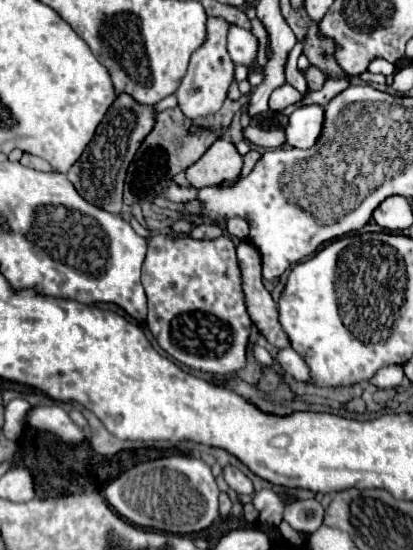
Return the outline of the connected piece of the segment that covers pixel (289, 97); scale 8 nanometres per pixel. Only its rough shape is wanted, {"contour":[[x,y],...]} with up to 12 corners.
{"contour":[[289,83],[269,97],[271,111],[283,111],[301,101],[301,93]]}

